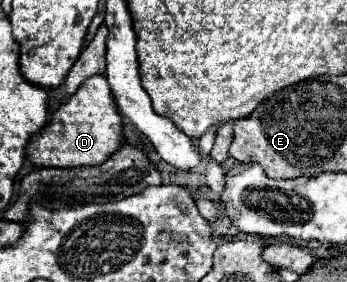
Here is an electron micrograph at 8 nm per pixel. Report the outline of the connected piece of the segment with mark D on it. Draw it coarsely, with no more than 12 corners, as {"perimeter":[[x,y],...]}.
{"perimeter":[[105,76],[27,142],[35,168],[105,162],[123,142]]}

